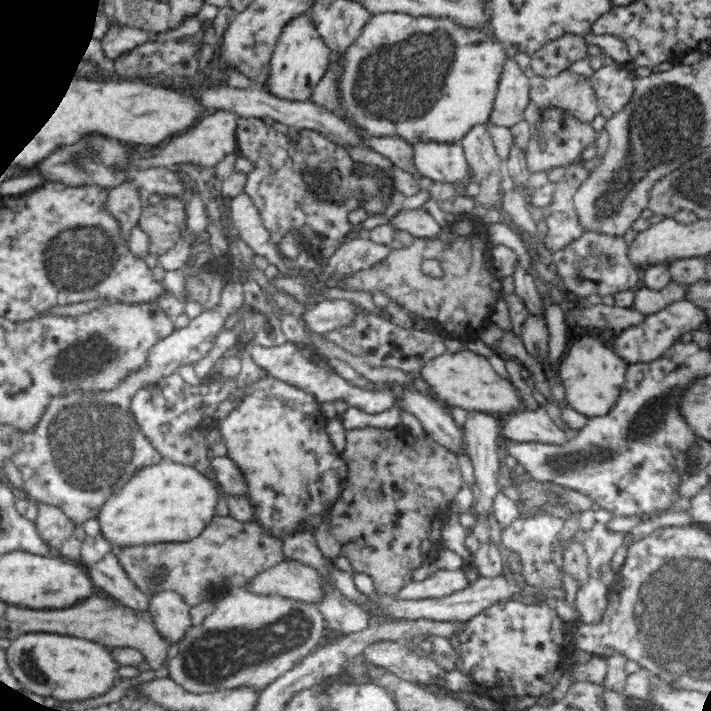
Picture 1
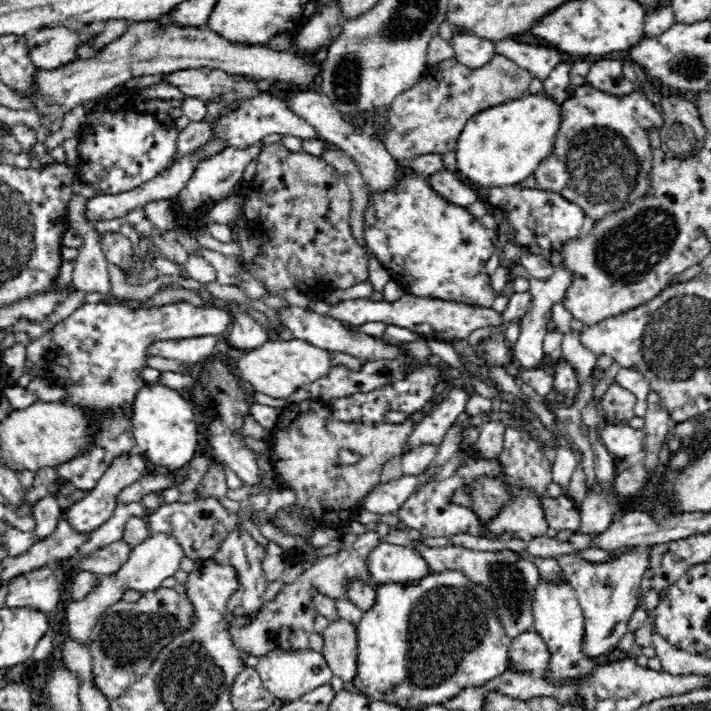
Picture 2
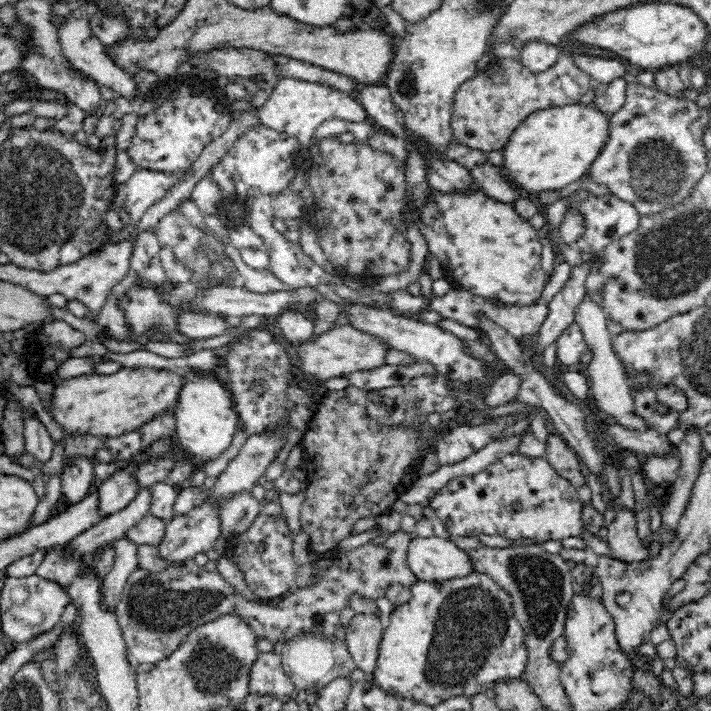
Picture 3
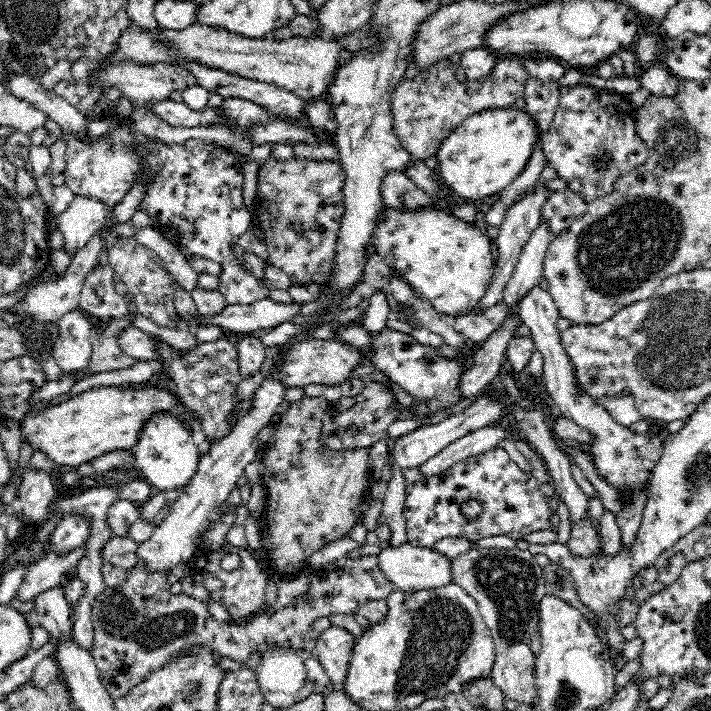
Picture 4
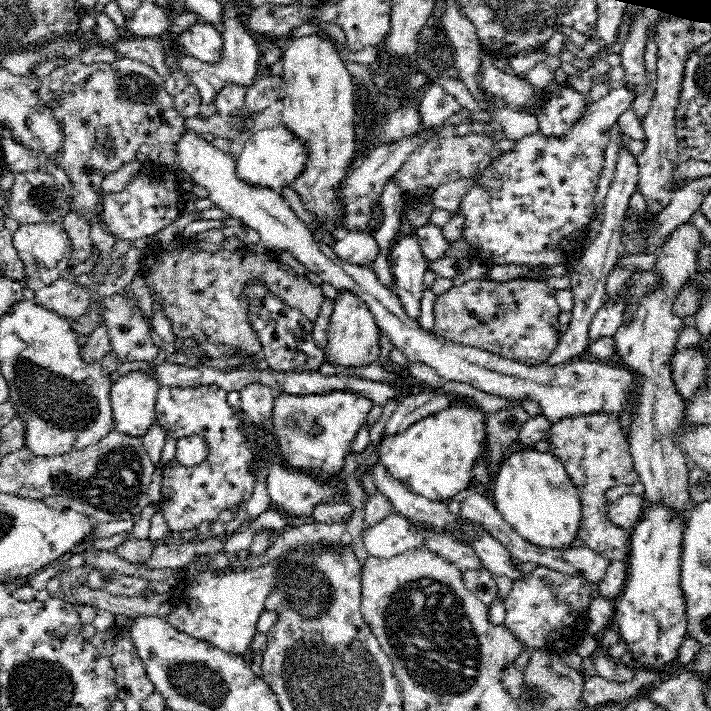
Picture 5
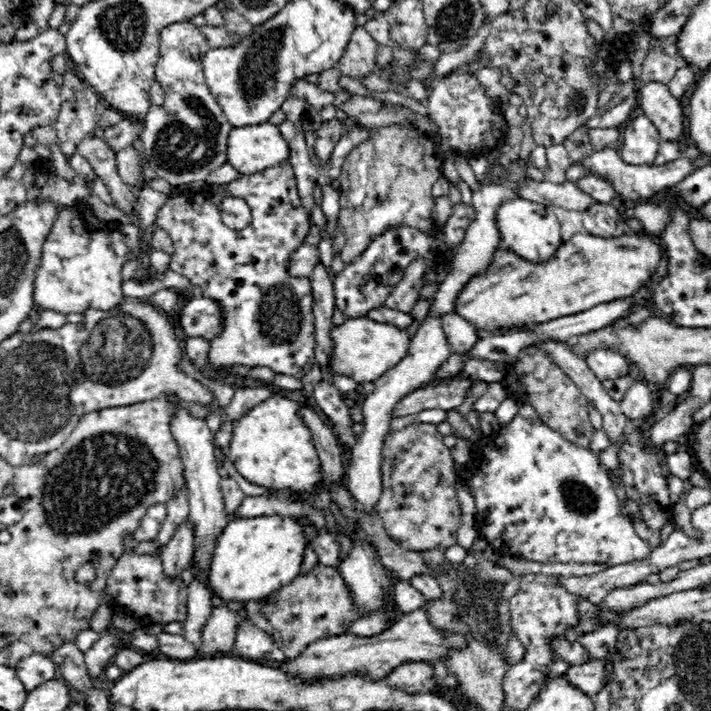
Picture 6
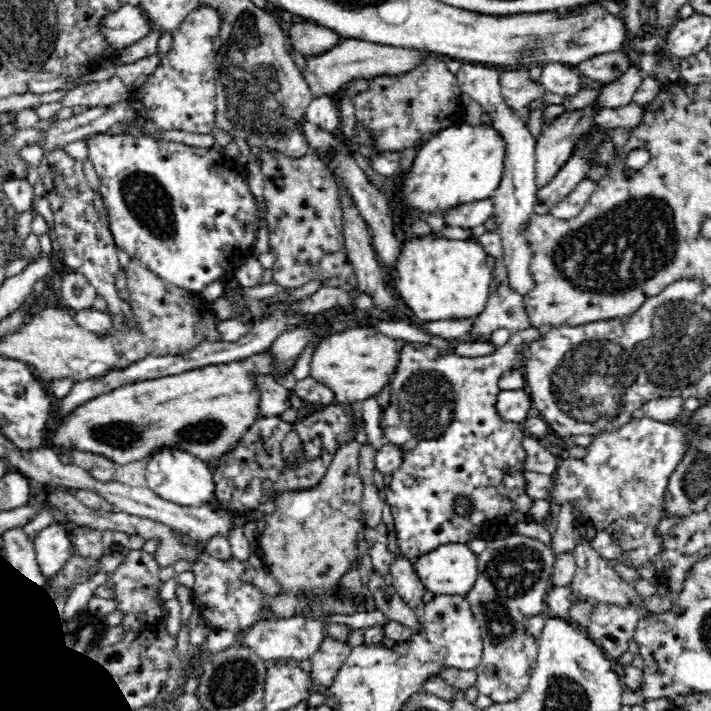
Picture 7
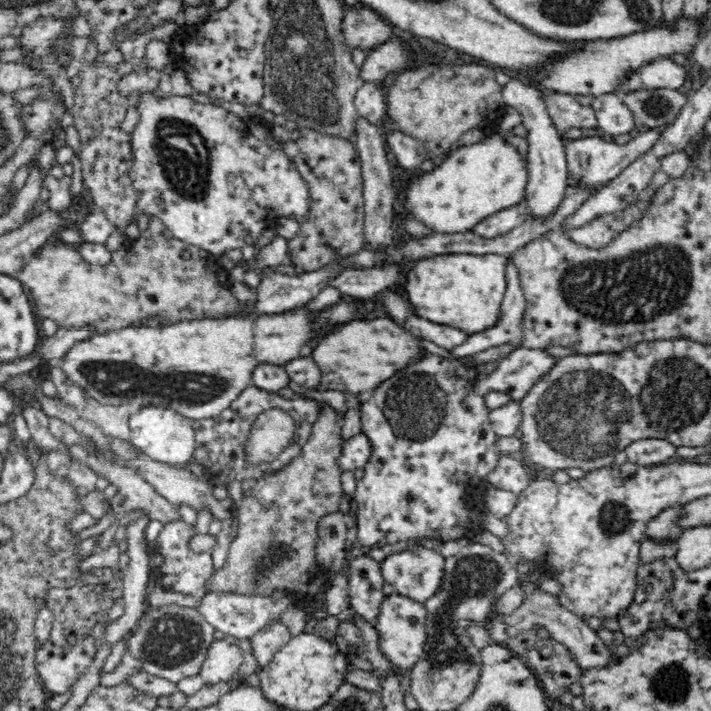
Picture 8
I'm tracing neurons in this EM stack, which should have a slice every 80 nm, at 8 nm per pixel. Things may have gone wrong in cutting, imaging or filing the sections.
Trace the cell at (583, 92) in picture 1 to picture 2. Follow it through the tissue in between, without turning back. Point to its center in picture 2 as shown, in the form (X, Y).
(288, 675)

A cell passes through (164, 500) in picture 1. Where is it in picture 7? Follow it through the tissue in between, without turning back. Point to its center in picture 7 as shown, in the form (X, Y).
(461, 165)

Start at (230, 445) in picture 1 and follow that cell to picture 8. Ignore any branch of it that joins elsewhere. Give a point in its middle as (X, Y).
(465, 293)

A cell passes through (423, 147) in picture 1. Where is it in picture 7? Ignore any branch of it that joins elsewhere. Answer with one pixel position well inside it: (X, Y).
(452, 570)

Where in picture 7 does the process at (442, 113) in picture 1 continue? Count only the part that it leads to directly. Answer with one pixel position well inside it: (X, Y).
(376, 681)

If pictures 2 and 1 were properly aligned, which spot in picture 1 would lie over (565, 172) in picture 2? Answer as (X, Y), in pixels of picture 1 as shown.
(127, 455)

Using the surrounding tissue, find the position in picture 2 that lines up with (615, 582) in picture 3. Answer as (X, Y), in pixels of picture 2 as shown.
(585, 577)

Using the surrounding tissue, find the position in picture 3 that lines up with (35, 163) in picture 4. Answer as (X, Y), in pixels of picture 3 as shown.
(92, 135)

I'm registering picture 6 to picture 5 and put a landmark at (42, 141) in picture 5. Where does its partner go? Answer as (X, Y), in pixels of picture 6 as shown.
(508, 7)

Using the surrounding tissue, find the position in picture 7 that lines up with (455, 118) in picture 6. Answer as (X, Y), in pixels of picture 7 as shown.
(239, 585)

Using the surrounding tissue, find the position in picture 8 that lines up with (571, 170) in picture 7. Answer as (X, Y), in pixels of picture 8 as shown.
(602, 201)

